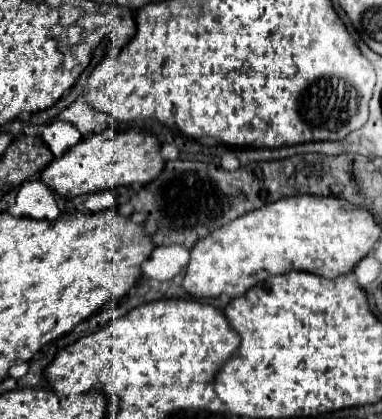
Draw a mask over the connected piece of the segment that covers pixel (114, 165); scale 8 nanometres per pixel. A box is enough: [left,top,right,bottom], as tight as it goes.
[39,131,165,199]

